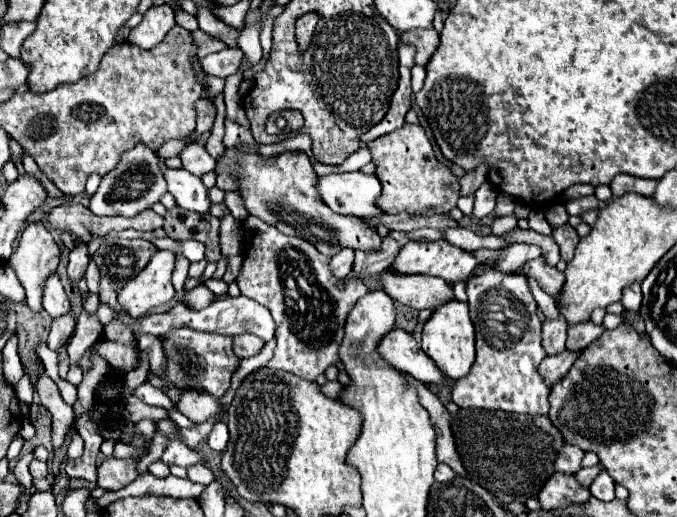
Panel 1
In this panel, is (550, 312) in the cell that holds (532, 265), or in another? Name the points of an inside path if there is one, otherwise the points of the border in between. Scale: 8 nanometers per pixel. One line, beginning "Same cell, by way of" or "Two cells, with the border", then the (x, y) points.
Two cells, with the border (528, 278), (532, 278), (534, 283), (543, 292), (556, 299)

